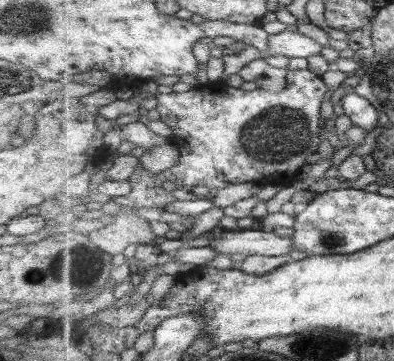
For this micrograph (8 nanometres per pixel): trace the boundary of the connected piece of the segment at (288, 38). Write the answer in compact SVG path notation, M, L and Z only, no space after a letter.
M285 30L270 36L270 45L265 54L284 54L292 60L304 61L309 56L321 55L321 47L317 41L305 34Z

